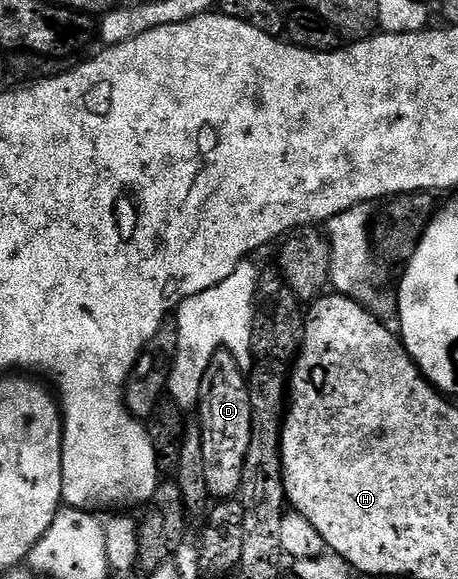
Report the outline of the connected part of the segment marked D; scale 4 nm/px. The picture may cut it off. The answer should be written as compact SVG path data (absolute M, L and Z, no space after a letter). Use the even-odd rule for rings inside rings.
M224 350L217 352L203 374L203 390L199 405L199 421L202 428L206 485L210 497L225 502L238 495L241 475L247 458L247 446L251 446L251 394L249 380L238 375L240 367Z

